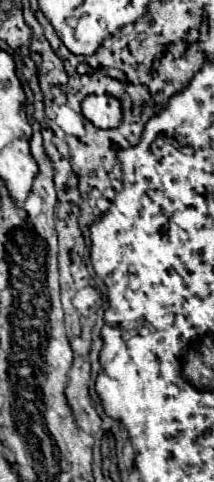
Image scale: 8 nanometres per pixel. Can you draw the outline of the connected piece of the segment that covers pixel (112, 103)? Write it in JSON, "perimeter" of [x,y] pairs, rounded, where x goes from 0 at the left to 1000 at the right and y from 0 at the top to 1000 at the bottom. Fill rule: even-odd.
{"perimeter":[[[416,197],[379,214],[379,234],[463,268],[528,268],[565,255],[565,214],[519,197]]]}

